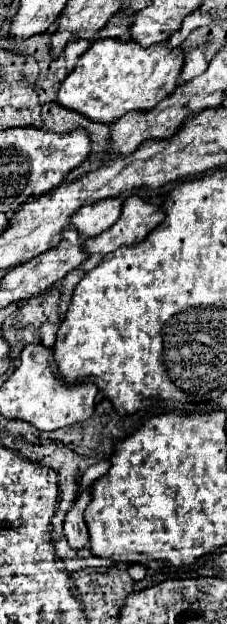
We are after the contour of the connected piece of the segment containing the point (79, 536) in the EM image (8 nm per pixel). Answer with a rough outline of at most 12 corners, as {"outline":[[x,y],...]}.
{"outline":[[86,487],[64,519],[64,535],[74,549],[88,543],[84,509],[92,493]]}

